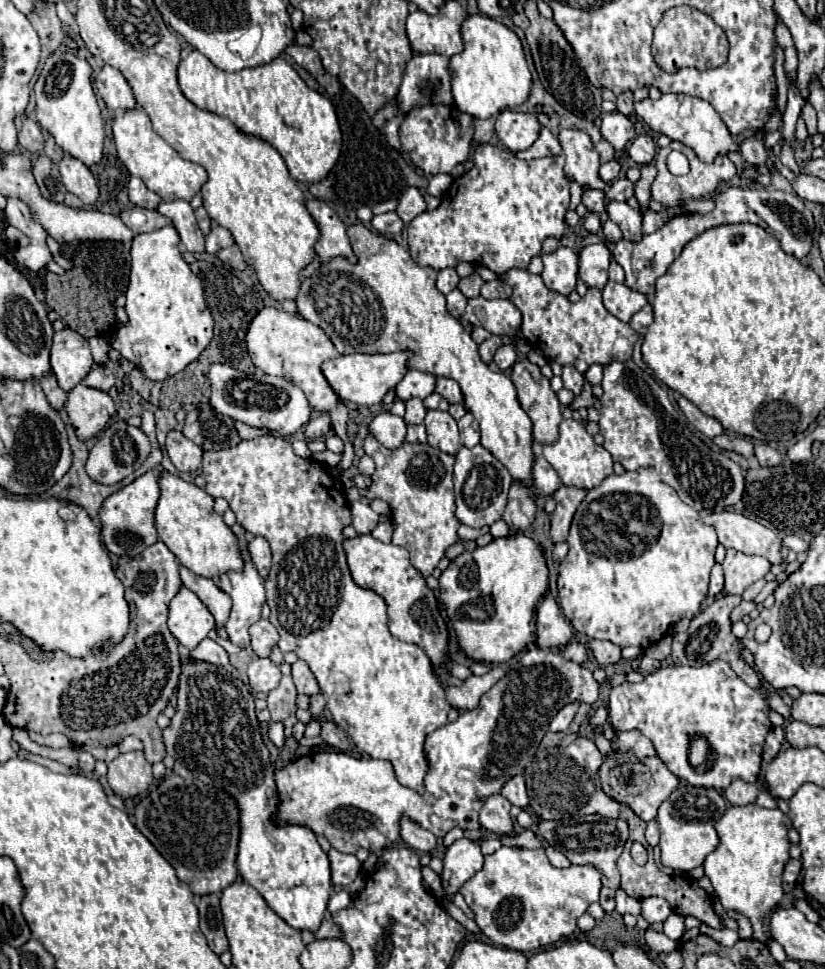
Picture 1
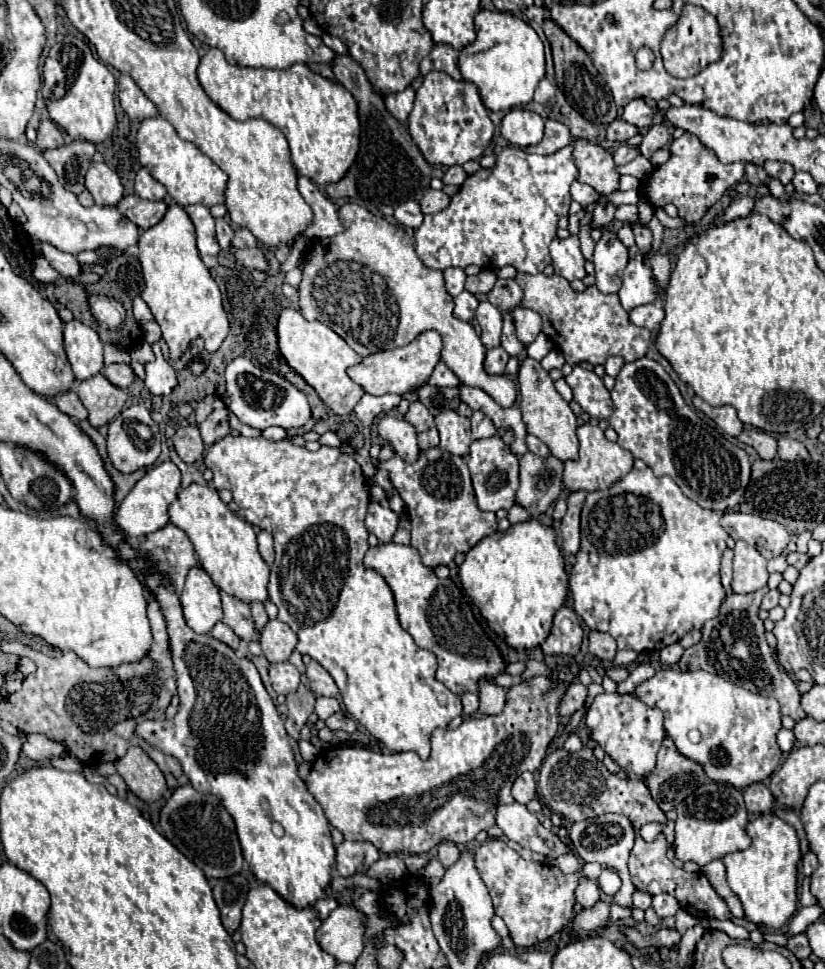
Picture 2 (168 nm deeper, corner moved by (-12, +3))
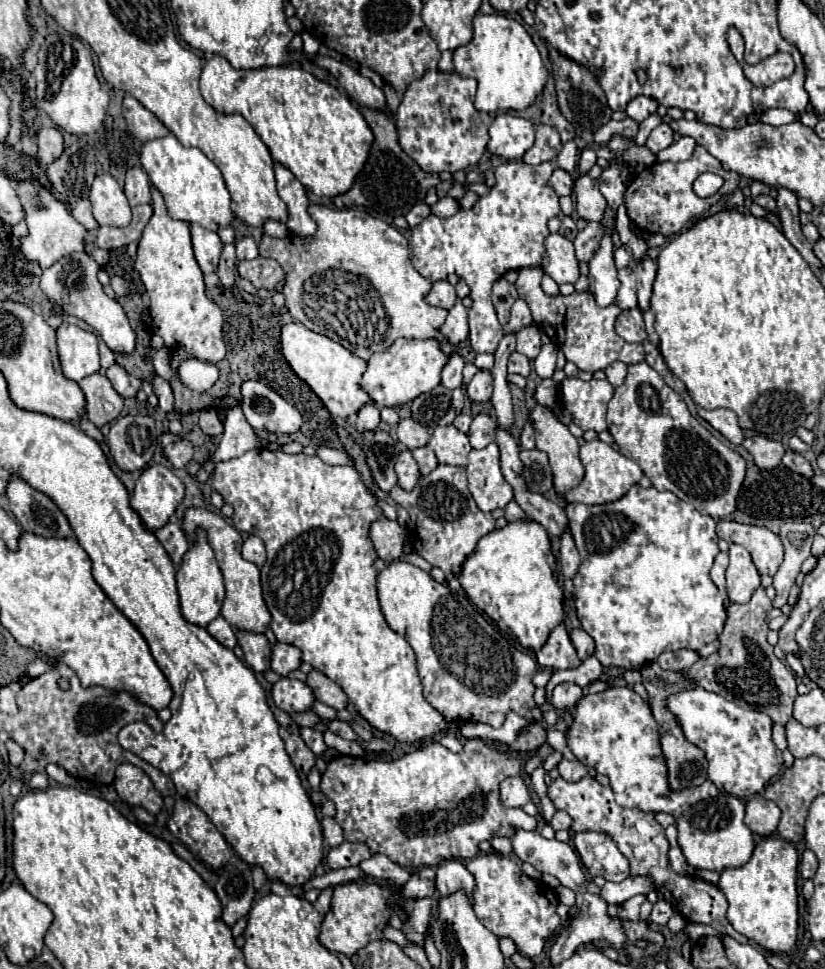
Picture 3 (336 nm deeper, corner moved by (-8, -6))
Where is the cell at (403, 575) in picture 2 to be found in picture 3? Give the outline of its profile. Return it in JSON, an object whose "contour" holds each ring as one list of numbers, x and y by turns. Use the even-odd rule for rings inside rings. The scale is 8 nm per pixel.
{"contour":[[402,559,386,563,386,569,378,573,378,599,390,629,400,633,416,653,426,701,448,721,480,721,492,727,500,727,508,711,516,711,528,721,540,719,542,711,532,699,536,687,530,681,538,667,536,661,520,649,512,647,506,637,500,637,494,623,484,617,484,613,480,613,470,601,460,601,448,585,434,581,428,573]]}

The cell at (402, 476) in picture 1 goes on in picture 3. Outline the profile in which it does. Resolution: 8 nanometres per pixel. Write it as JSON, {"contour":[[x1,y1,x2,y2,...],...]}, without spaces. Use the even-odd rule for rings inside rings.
{"contour":[[438,465,432,473,420,475,412,491,402,491,402,487,396,485,388,495,412,515,412,543,416,553,444,573,458,575,464,559,474,551,480,537,488,535,496,527,494,517,476,507,466,485,464,467]]}

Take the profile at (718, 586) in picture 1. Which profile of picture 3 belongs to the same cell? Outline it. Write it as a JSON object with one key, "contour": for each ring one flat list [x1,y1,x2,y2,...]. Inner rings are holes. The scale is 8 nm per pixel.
{"contour":[[720,553,720,555,714,559,712,571,710,571,710,577,712,577,714,585,718,587,718,591,720,591,722,595,726,595,726,579,724,579,726,567,728,567,728,553]]}

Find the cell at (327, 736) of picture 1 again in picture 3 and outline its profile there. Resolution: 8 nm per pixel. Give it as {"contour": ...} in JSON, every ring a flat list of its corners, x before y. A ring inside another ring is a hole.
{"contour":[[334,719,334,721,330,721,330,723,328,723,328,729,330,729,332,733,340,735,342,739,350,739,350,741,356,741,356,739,358,739,358,735,356,735,356,733,350,729,350,725,348,725,348,723,344,723,344,721]]}

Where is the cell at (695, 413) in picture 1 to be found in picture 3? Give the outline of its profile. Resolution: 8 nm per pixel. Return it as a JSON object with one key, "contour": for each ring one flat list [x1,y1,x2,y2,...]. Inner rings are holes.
{"contour":[[698,407,698,415,702,419,706,419,716,431,720,431,730,443,736,443,736,445,742,443,742,429,738,427,738,417,734,411,730,411,730,409,706,411,706,409]]}

